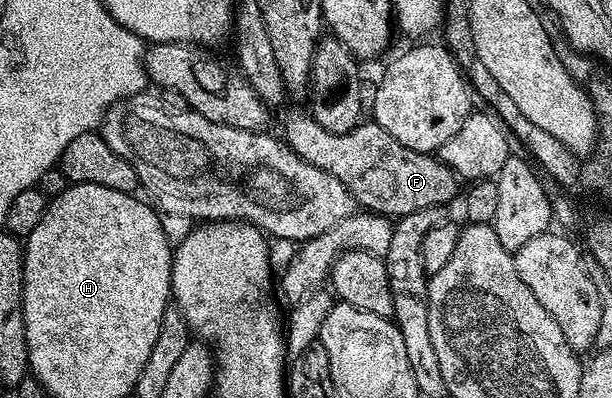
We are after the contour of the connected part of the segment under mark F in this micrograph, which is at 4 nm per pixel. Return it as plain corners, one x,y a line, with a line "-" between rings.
293,108
285,116
285,136
284,143
293,149
293,153
299,158
303,158
311,166
319,170
327,170
327,174
335,174
343,186
353,195
354,201
362,209
378,212
381,216
390,218
400,218
407,214
415,214
415,210
427,210
428,208
439,208
448,205
448,200
458,199
459,177
452,168
448,168
436,155
419,150
411,150
403,146
403,142
391,138
383,126
375,122
362,122
355,130
347,134
331,134
315,122
315,118
305,109

